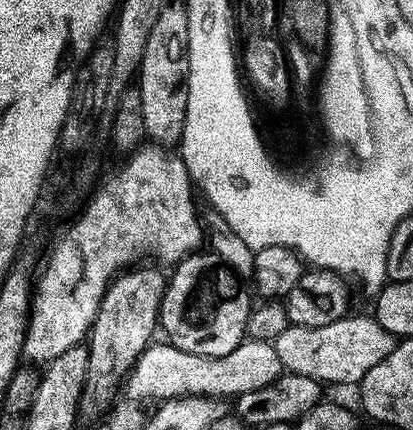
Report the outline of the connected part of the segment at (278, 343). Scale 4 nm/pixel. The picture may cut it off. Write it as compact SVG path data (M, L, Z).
M352 313L329 322L328 325L306 327L289 324L272 342L283 368L289 374L312 377L328 385L356 385L372 364L387 356L392 346L392 337L373 316Z

